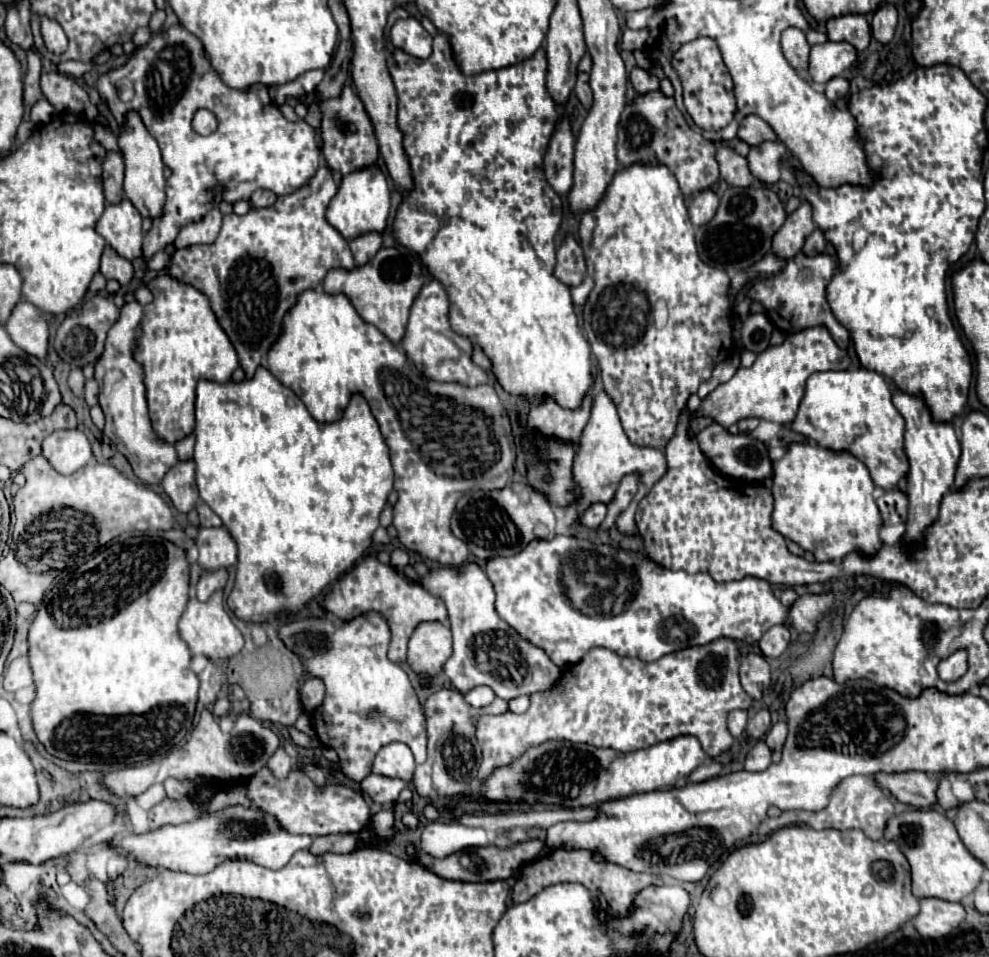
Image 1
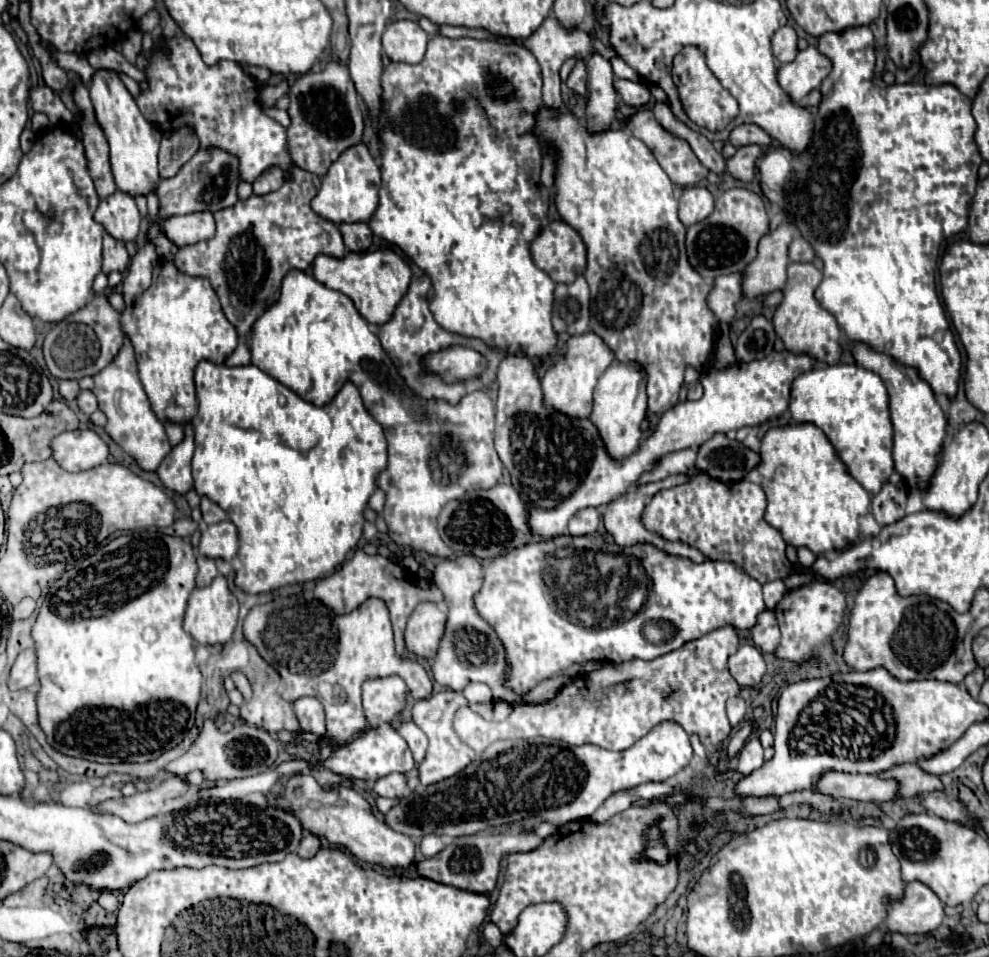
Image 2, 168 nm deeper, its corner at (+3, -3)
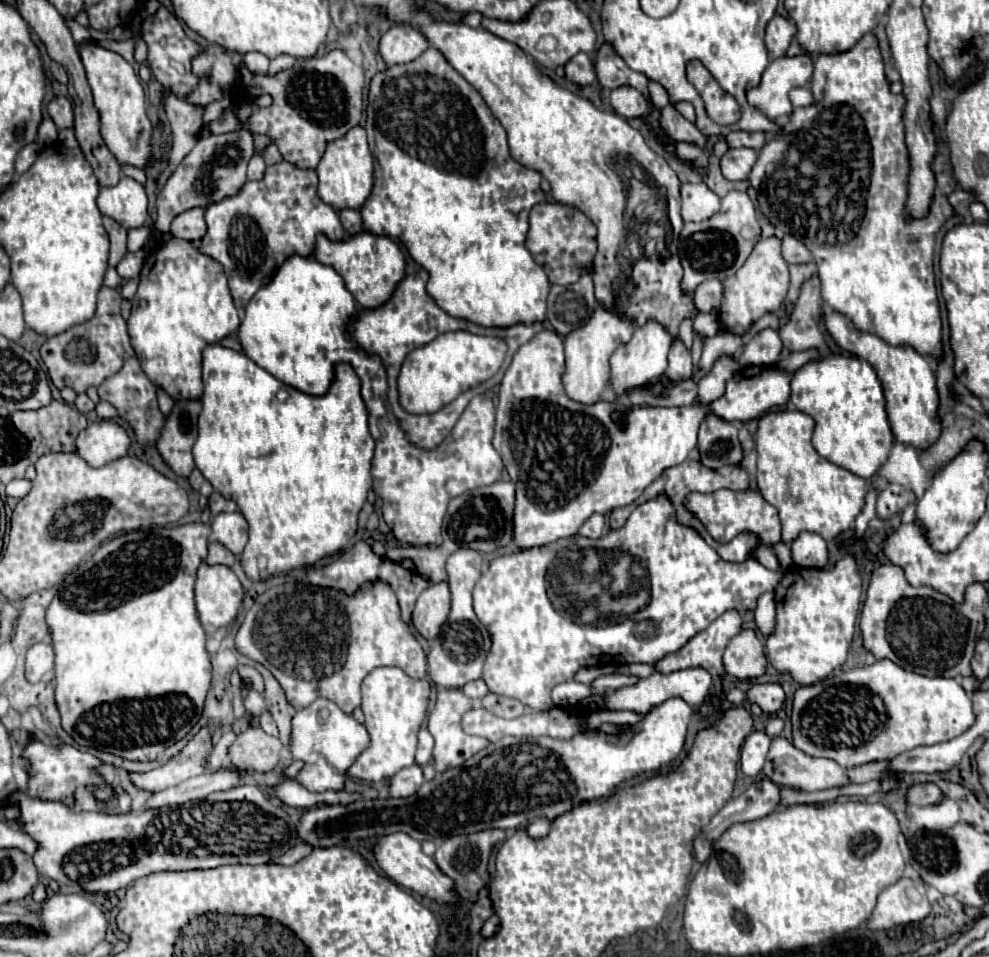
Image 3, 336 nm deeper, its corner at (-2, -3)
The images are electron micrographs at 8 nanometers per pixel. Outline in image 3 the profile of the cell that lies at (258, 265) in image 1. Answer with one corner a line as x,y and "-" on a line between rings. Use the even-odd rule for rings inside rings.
287,161
267,167
263,179
247,181
237,195
207,205
205,221
209,231
201,241
201,251
225,267
237,307
243,307
269,275
275,273
275,265
279,267
293,253
309,257
319,231
325,231
333,241
345,237
337,211
317,195
317,173
313,169
299,169

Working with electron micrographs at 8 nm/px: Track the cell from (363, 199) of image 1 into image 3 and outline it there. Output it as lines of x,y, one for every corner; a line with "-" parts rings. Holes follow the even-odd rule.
363,127
349,129
343,137
329,141
327,149
317,165
319,175
319,197
333,209
359,209
373,187
373,157
367,147

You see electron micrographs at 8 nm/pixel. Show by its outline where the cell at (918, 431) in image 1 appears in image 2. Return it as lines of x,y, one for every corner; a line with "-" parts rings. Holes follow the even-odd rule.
864,343
854,345
854,359
860,367
878,373
888,389
890,417
894,425
894,469
908,483
910,489
926,489
934,471
938,469
942,443
946,437
946,417
930,389
930,385
918,377
918,371
900,365
892,357
870,349

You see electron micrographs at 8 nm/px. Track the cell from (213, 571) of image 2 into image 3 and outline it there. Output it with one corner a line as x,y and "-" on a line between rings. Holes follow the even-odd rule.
209,543
209,555
207,555
207,563
209,565
217,565
217,563
221,563
221,565
229,565
229,567
233,567
233,563
237,561
237,557
227,549
227,547
223,547
221,543

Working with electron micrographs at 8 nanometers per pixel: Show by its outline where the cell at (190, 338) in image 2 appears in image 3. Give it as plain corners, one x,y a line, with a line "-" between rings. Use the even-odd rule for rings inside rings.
171,237
163,241
155,249
155,261
141,271
139,287
131,305
129,325
129,339
131,347
137,353
137,359
147,373
147,377
163,387
171,397
201,397
203,383
201,383
201,351
209,343
217,343
219,339
237,331
239,325
239,311
233,303
233,297
227,287
227,275
223,267
209,255
201,253
191,241

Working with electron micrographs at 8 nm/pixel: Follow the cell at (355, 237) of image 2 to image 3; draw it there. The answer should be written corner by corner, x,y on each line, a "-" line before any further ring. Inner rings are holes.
341,209
339,211
339,219
341,219
341,225
345,227
345,231
349,235
355,235
359,231
363,231
363,225
361,225
361,213
357,209

